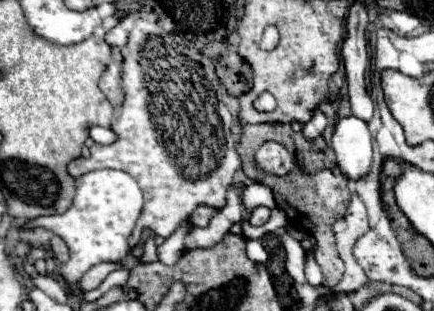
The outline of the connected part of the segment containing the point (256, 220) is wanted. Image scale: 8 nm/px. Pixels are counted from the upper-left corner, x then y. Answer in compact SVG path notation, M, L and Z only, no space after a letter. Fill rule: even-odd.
M257 208L257 210L253 210L253 214L251 214L251 218L249 218L249 222L251 222L251 226L261 226L261 224L265 224L267 220L269 220L269 216L271 216L271 210L269 208Z

